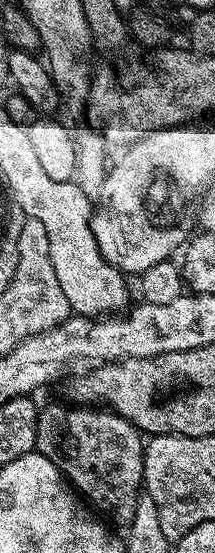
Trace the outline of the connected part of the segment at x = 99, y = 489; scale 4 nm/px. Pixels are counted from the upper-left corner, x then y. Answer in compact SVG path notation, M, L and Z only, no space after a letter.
M64 404L49 405L46 409L44 406L38 412L36 452L51 459L70 486L94 510L102 509L110 522L128 526L129 521L135 519L137 500L143 495L145 445L142 434L136 425L108 408Z

